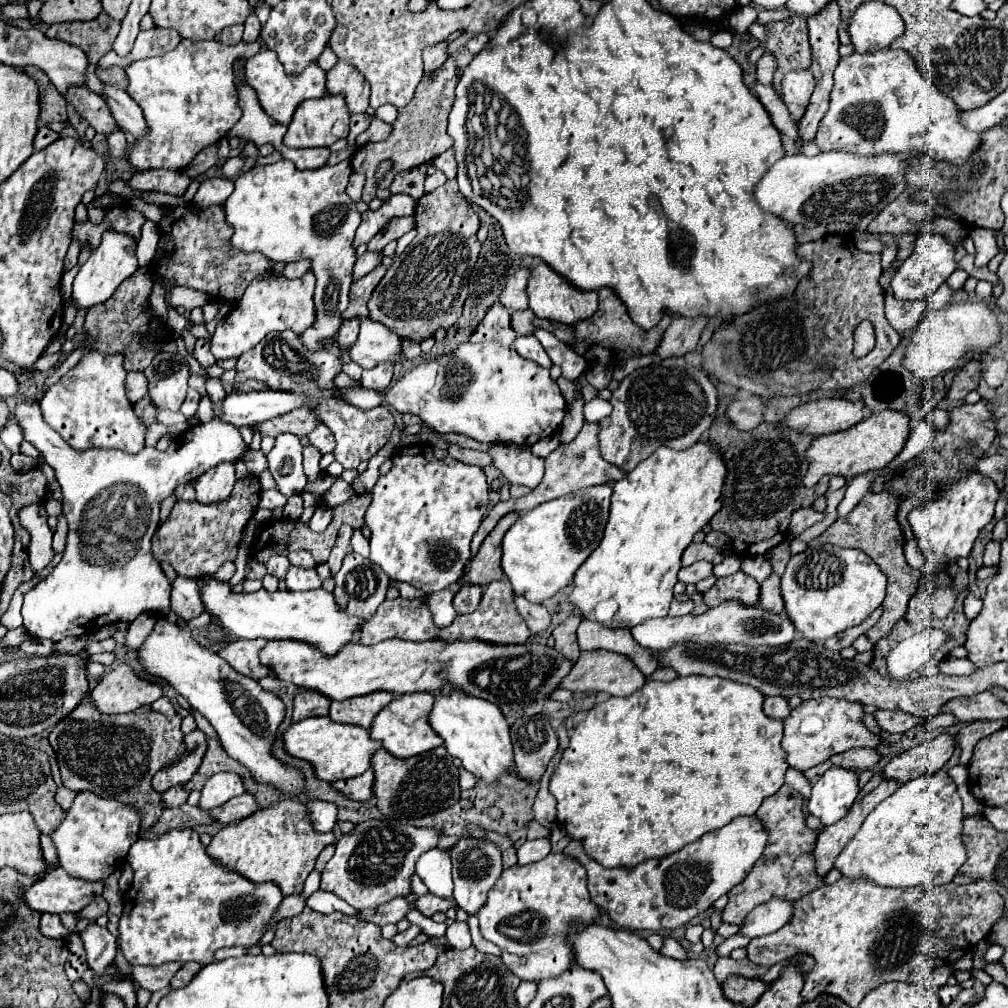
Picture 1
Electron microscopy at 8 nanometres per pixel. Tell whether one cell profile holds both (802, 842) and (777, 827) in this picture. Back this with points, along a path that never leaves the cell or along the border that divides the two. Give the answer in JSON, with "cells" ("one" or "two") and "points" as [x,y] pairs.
{"cells":"one","points":[[790,831]]}

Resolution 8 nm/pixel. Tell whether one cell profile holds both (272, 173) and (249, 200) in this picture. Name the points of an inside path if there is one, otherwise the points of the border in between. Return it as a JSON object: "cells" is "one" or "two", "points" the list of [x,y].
{"cells":"one","points":[[263,205]]}

